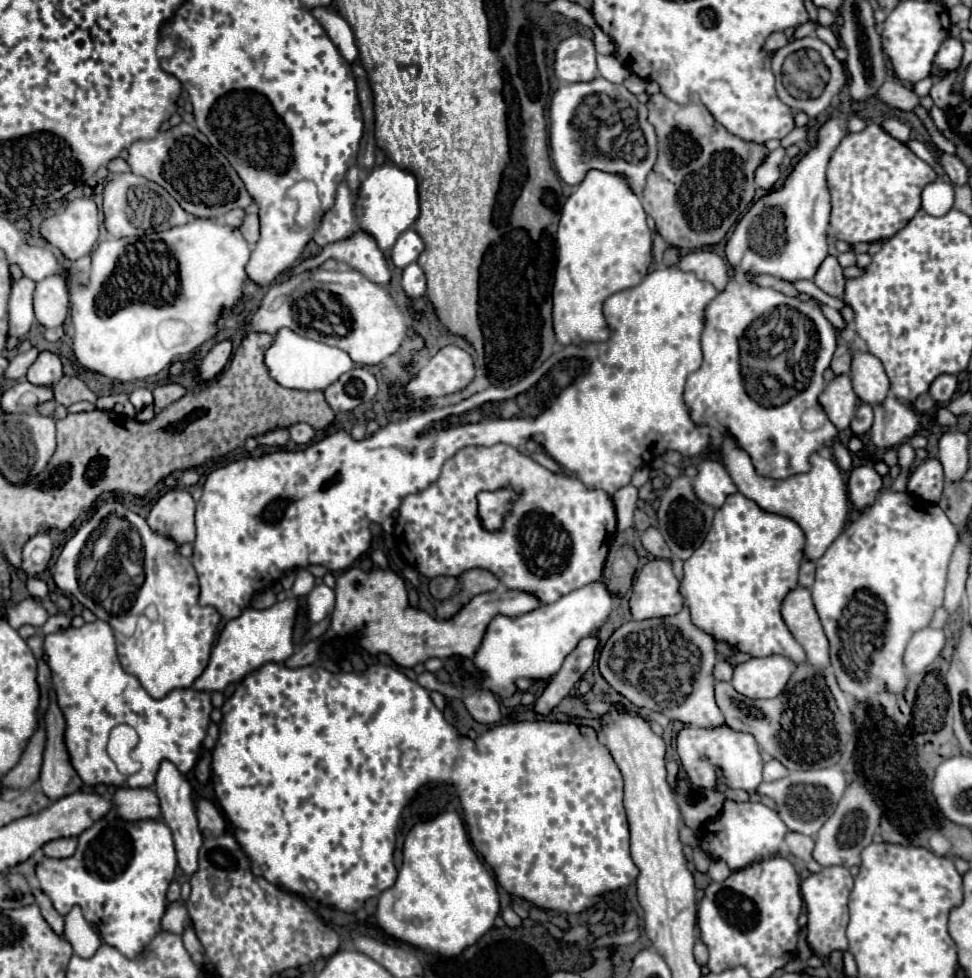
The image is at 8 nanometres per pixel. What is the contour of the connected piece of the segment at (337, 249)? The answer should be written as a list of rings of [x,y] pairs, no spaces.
[[[357,230],[353,232],[353,236],[347,236],[345,240],[327,244],[315,257],[302,260],[291,274],[300,274],[305,270],[318,267],[329,258],[359,270],[365,278],[385,288],[391,282],[391,270],[387,266],[385,254],[381,248],[377,248],[377,242],[365,230]]]

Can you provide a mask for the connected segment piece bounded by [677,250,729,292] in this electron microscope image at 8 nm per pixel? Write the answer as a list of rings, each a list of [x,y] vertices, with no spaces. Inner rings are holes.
[[[709,250],[691,252],[685,258],[681,258],[677,266],[683,272],[693,272],[693,274],[697,274],[697,278],[711,282],[717,288],[717,292],[723,292],[725,284],[729,282],[727,262]]]

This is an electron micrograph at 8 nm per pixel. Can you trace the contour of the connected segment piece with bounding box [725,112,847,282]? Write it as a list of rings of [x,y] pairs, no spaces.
[[[835,112],[819,130],[819,140],[803,160],[793,168],[783,188],[767,194],[755,202],[749,212],[739,220],[735,232],[727,240],[725,256],[727,262],[739,274],[771,274],[775,278],[795,282],[813,278],[819,264],[827,256],[827,228],[831,202],[827,192],[825,170],[831,152],[837,148],[841,138],[847,134],[845,118]]]

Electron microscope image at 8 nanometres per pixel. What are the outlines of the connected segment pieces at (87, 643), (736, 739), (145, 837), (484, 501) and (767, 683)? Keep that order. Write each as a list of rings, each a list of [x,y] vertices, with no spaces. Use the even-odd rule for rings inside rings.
[[[103,620],[83,624],[81,628],[71,626],[63,632],[47,634],[43,640],[45,654],[49,656],[51,684],[67,720],[65,744],[71,764],[81,776],[83,784],[127,784],[127,776],[117,770],[105,746],[111,730],[119,724],[129,724],[139,734],[141,770],[133,774],[133,788],[151,788],[163,760],[173,762],[181,774],[187,774],[197,764],[213,710],[211,696],[207,692],[185,688],[169,692],[163,700],[151,698],[139,680],[121,668],[115,652],[113,630]]]
[[[689,726],[689,728],[683,728],[677,736],[677,752],[679,752],[679,758],[681,758],[681,766],[685,768],[689,780],[695,786],[715,788],[717,786],[717,778],[715,778],[717,766],[723,768],[725,782],[731,788],[755,792],[757,786],[761,784],[761,774],[763,774],[761,752],[759,752],[755,738],[745,734],[745,732],[737,732],[729,726],[711,728],[711,730]],[[703,756],[707,756],[707,760],[701,760]]]
[[[109,812],[91,828],[81,832],[77,852],[71,858],[53,860],[43,856],[37,866],[37,880],[39,888],[51,898],[55,910],[61,916],[65,916],[73,906],[79,906],[85,920],[95,926],[95,930],[107,944],[115,946],[127,958],[137,958],[141,950],[151,942],[151,938],[161,932],[161,918],[167,910],[165,894],[175,876],[175,868],[177,858],[173,838],[163,820],[127,822]]]
[[[509,488],[497,492],[481,492],[477,500],[479,500],[479,518],[483,520],[483,526],[491,532],[499,530],[515,498],[517,494]]]
[[[785,656],[751,658],[733,670],[733,688],[749,698],[775,698],[785,688],[795,664]]]

